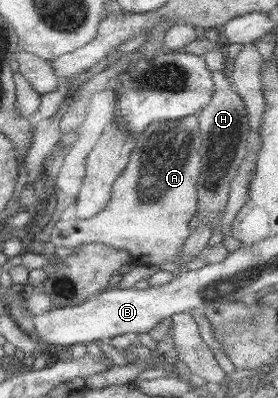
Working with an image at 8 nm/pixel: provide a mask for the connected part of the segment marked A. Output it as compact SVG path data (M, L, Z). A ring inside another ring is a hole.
M197 114L178 120L150 123L136 139L136 147L130 155L130 163L124 173L114 181L112 193L104 209L90 219L60 219L56 222L47 242L51 249L72 247L90 242L100 242L126 249L130 253L130 265L151 265L166 262L177 263L182 247L191 234L195 213L198 212L197 181L201 173L201 141Z

